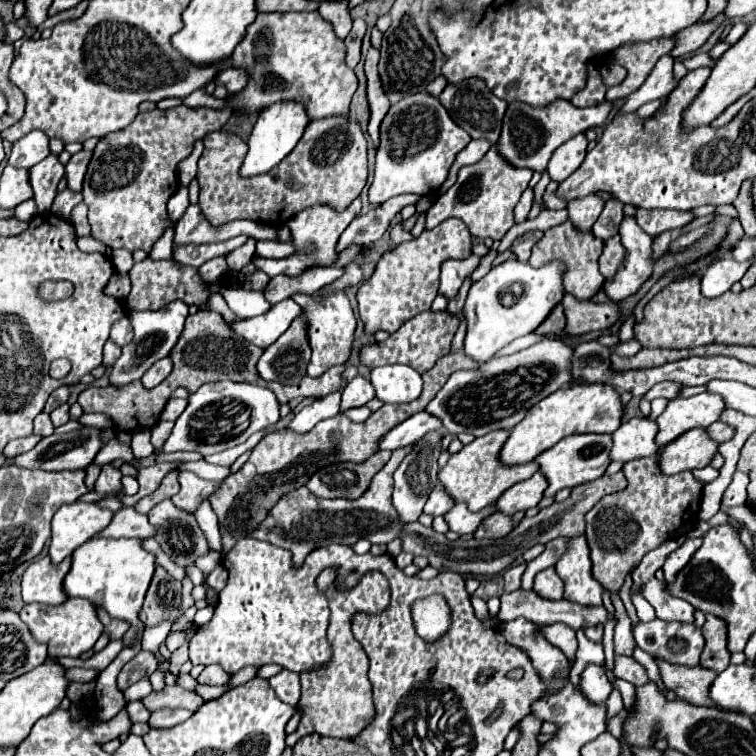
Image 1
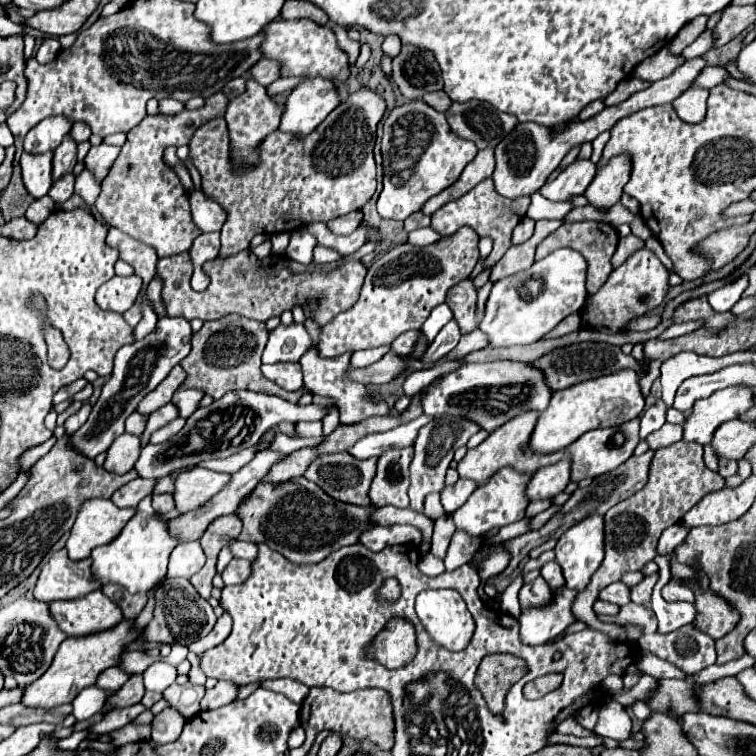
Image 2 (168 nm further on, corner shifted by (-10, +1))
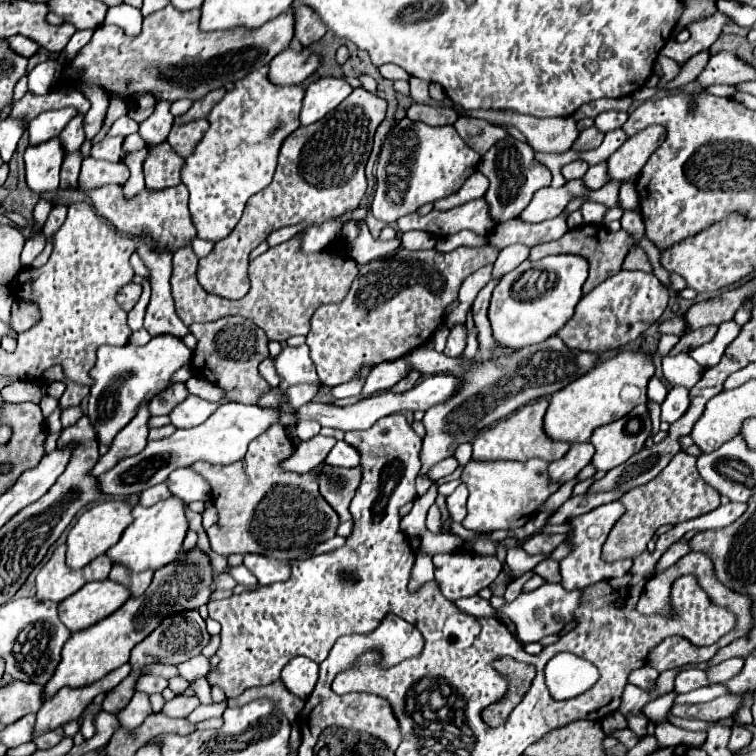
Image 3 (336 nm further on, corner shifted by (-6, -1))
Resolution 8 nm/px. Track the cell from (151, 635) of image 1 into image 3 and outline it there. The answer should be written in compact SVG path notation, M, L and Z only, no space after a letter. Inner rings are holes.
M129 663L110 671L106 677L102 677L100 681L88 685L88 687L80 687L80 689L70 689L64 687L60 689L54 697L46 699L44 705L40 707L40 711L36 713L36 725L34 725L34 737L52 731L60 725L64 725L70 719L80 719L80 713L84 711L86 705L92 703L92 699L98 693L108 693L112 691L124 677L128 677L131 671Z

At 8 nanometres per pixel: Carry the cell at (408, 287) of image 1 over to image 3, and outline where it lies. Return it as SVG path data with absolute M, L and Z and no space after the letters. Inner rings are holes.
M484 245L478 249L458 247L450 253L438 253L436 249L408 251L400 247L390 257L362 265L346 299L336 309L332 309L332 305L322 305L320 309L316 309L312 317L312 329L306 335L306 343L310 347L310 357L316 365L320 383L330 387L340 385L352 379L362 365L378 365L382 361L394 361L410 353L412 349L424 345L426 339L430 339L432 333L436 331L436 325L440 323L444 309L458 297L462 281L476 269L494 263L496 257L498 249L492 245Z

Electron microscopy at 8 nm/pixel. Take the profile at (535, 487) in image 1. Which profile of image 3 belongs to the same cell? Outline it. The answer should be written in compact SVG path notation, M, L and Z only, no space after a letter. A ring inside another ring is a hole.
M590 443L572 445L570 451L562 459L550 463L550 467L548 467L550 481L562 485L562 483L574 479L578 475L578 471L590 463L592 455L594 455L594 447Z

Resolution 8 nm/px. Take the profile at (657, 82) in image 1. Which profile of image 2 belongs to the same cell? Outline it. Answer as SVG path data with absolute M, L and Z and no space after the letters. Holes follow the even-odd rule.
M706 66L704 71L698 75L698 81L694 83L694 87L704 87L704 89L712 89L714 85L722 85L726 81L730 73L726 69L719 66Z

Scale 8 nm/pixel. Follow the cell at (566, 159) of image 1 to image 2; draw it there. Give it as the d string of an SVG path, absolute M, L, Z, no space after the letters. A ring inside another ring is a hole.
M576 159L554 181L542 185L540 195L548 201L570 201L572 197L584 195L596 173L597 168L592 161Z

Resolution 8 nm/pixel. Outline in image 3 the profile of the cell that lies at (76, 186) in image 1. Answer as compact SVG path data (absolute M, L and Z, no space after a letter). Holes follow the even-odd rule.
M106 137L100 143L94 143L90 157L104 159L110 163L118 163L120 155L122 155L122 139L124 137Z

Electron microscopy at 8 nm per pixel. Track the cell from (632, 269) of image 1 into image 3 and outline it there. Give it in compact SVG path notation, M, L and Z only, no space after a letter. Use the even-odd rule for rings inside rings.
M620 271L610 279L602 281L598 287L594 287L588 295L580 299L574 319L570 319L570 323L566 323L562 331L558 331L558 337L568 347L582 351L604 353L618 349L638 339L642 331L646 331L652 323L660 319L668 305L668 297L670 297L668 287L662 287L654 273Z

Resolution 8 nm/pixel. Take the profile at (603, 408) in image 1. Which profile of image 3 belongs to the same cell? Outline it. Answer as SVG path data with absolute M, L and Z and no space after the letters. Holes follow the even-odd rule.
M624 351L612 359L598 363L592 371L572 381L550 397L544 415L544 431L554 441L586 443L596 427L618 421L628 415L636 405L646 403L646 385L654 375L654 363L644 353Z

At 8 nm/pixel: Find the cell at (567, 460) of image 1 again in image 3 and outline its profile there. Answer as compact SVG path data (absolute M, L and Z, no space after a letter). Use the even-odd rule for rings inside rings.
M638 405L626 417L610 425L598 427L590 437L590 443L596 449L590 465L596 471L604 473L622 465L626 459L630 459L644 447L644 441L650 431L652 423L646 405Z

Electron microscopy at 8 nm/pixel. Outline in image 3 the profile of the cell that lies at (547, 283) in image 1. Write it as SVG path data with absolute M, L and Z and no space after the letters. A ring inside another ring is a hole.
M550 255L540 261L524 261L520 267L514 271L506 273L500 283L496 285L492 299L490 299L490 309L488 309L488 319L492 325L492 337L508 347L524 347L524 345L534 345L542 343L556 331L560 331L566 321L574 315L574 307L582 297L582 285L588 277L588 261L580 255ZM530 269L538 269L544 273L552 273L552 287L538 299L530 299L530 303L518 303L510 295L510 287L514 287L514 279L518 275L524 275Z

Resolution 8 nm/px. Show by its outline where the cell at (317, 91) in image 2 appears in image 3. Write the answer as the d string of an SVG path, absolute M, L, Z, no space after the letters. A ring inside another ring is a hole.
M322 77L312 81L306 87L304 99L302 99L302 111L300 111L300 125L310 125L322 119L328 111L338 107L348 95L352 93L352 87L336 77Z

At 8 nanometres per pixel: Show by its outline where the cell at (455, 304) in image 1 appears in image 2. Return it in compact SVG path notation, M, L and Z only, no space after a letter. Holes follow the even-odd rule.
M454 319L442 327L442 331L436 335L434 343L426 349L426 353L418 359L422 369L432 367L436 361L440 361L444 355L448 355L460 341L460 333L458 333L458 325L454 325Z

